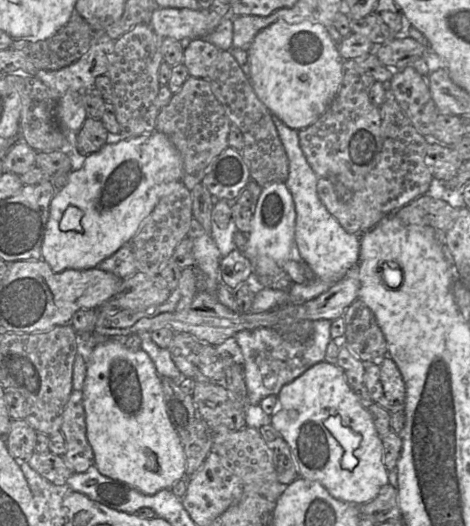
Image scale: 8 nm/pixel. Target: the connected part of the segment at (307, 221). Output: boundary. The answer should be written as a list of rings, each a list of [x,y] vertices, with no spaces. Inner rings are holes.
[[[272,115],[272,117],[289,161],[289,175],[285,184],[295,203],[295,256],[301,262],[305,262],[317,278],[335,284],[350,268],[357,265],[360,236],[348,233],[321,202],[317,192],[319,177],[311,168],[301,149],[299,131],[289,128],[277,116]]]

